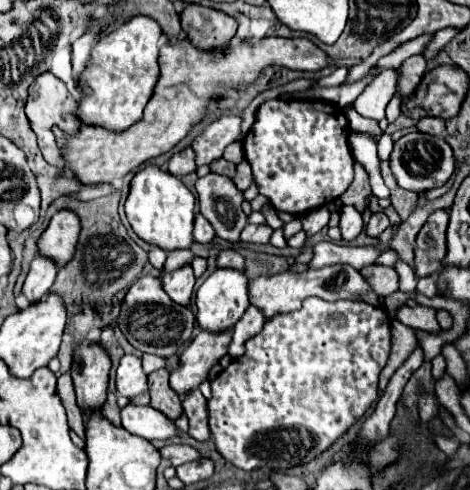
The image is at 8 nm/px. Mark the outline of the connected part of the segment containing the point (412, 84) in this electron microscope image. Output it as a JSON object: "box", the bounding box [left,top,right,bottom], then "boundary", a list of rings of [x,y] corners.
{"box":[397,54,427,98],"boundary":[[[423,54],[407,58],[401,64],[401,68],[399,68],[399,80],[397,80],[397,90],[399,90],[401,98],[405,98],[407,94],[415,92],[421,76],[425,74],[425,68],[427,68],[427,62],[425,62]]]}

